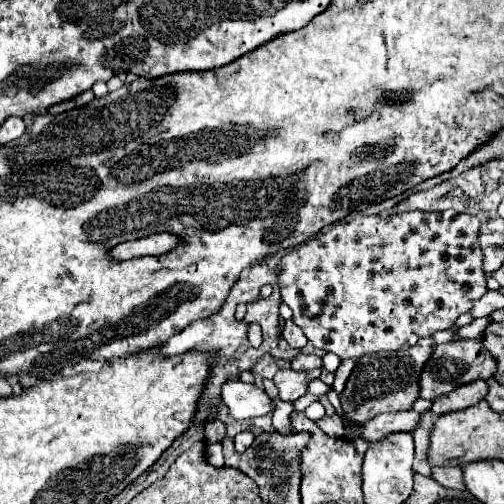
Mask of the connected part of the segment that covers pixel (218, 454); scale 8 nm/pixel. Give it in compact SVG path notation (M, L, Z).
M214 443L206 447L206 461L212 463L214 467L222 467L224 465L224 457L222 457L222 445Z

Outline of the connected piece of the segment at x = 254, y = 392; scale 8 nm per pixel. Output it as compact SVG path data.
M242 381L224 383L222 399L234 419L252 419L274 413L274 401L268 397L268 393L262 387Z

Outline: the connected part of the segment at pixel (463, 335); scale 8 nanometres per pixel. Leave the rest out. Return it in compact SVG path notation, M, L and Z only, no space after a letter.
M474 319L470 325L464 325L456 331L456 339L480 339L484 335L484 329L488 327L490 319Z

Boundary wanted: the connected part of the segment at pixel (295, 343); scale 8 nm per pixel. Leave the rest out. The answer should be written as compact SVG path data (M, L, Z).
M286 321L284 329L282 329L282 337L288 341L288 345L290 345L292 349L302 349L302 347L308 343L308 339L306 339L304 333L302 333L302 329L296 327L292 321Z

